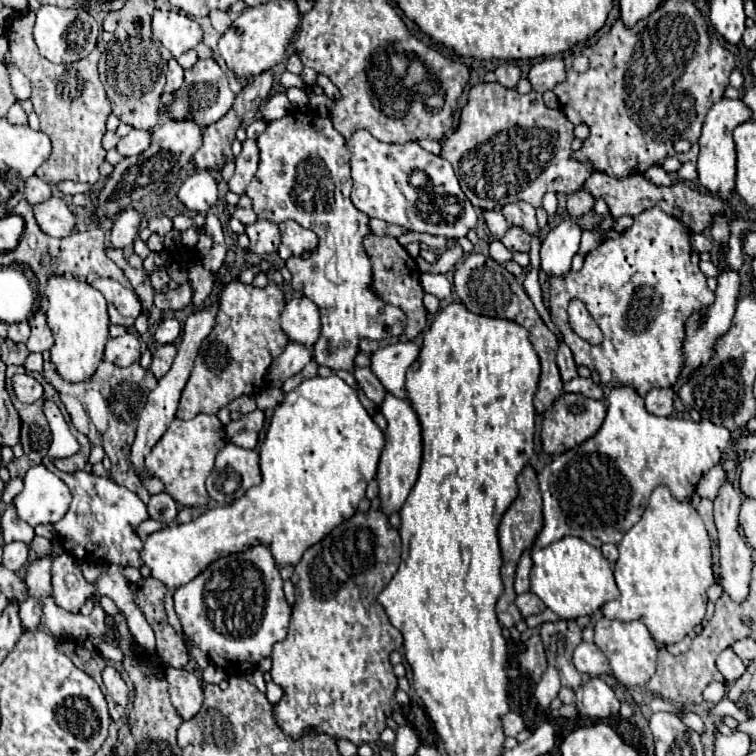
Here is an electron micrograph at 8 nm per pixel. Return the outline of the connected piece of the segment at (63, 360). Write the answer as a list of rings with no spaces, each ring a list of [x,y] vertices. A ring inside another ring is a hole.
[[[52,274],[46,280],[44,292],[48,300],[48,326],[56,340],[56,344],[50,348],[52,362],[64,380],[84,382],[96,372],[96,366],[104,356],[104,346],[108,340],[110,322],[104,296],[86,280],[64,274]]]

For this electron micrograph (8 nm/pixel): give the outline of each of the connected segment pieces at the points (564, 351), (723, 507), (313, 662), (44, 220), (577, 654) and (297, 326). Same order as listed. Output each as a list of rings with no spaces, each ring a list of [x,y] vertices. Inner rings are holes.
[[[558,340],[556,364],[558,364],[558,368],[560,368],[560,376],[562,376],[564,382],[568,382],[568,380],[572,380],[572,378],[576,376],[576,364],[574,364],[574,360],[572,360],[572,352],[570,352],[570,348],[568,348],[562,340]]]
[[[726,478],[726,482],[720,486],[720,492],[714,500],[714,524],[718,528],[718,538],[720,538],[720,572],[722,572],[722,588],[730,594],[734,602],[742,602],[748,596],[748,582],[750,582],[750,570],[752,570],[752,558],[750,550],[740,536],[738,530],[738,510],[742,504],[742,494],[740,490],[732,484],[732,480]]]
[[[382,510],[356,512],[348,522],[344,522],[336,530],[332,530],[320,544],[314,544],[314,546],[310,546],[304,552],[304,556],[296,564],[294,576],[292,576],[292,582],[294,582],[294,588],[296,588],[296,604],[294,604],[294,610],[292,610],[292,618],[290,618],[290,626],[288,626],[288,636],[286,636],[284,642],[278,642],[274,646],[274,652],[272,652],[272,670],[270,670],[272,680],[284,688],[282,700],[274,706],[276,720],[278,720],[280,728],[284,730],[284,734],[288,734],[292,738],[298,738],[298,736],[302,736],[304,730],[314,728],[318,732],[324,732],[324,734],[332,736],[332,738],[346,738],[346,740],[354,742],[356,746],[378,742],[380,732],[386,728],[386,718],[392,714],[392,710],[398,710],[398,704],[394,702],[396,676],[392,674],[392,664],[390,664],[388,656],[390,656],[392,650],[400,650],[402,648],[402,634],[390,624],[388,616],[384,614],[384,610],[376,602],[376,598],[378,598],[380,590],[384,590],[384,586],[388,586],[388,582],[396,574],[398,564],[400,564],[400,534],[398,534],[396,528],[390,526],[388,516]]]
[[[54,196],[44,204],[36,204],[34,216],[36,216],[40,230],[54,238],[66,238],[68,234],[72,234],[78,222],[76,214],[68,210],[66,202],[60,196]]]
[[[582,642],[576,650],[574,650],[574,666],[590,676],[602,676],[602,674],[610,674],[610,666],[608,666],[608,658],[602,654],[602,650],[594,644],[594,642]]]
[[[304,296],[292,298],[282,312],[282,330],[288,340],[314,346],[320,334],[320,310],[318,306]]]

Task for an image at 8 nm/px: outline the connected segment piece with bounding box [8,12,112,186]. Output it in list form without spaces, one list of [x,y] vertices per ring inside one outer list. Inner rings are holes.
[[[22,12],[8,24],[8,42],[14,64],[32,84],[32,104],[40,118],[40,130],[52,140],[52,156],[36,170],[36,176],[56,186],[64,180],[72,182],[104,182],[100,164],[106,160],[102,148],[102,136],[106,134],[106,120],[110,116],[110,100],[106,98],[104,86],[98,80],[98,58],[100,50],[94,48],[84,60],[74,64],[52,64],[40,56],[34,40],[34,12]]]

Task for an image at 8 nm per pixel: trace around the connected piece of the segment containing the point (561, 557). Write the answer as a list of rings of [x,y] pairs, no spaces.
[[[564,536],[550,546],[532,550],[530,590],[564,620],[590,616],[600,610],[604,602],[618,596],[612,568],[602,552],[576,536]]]

